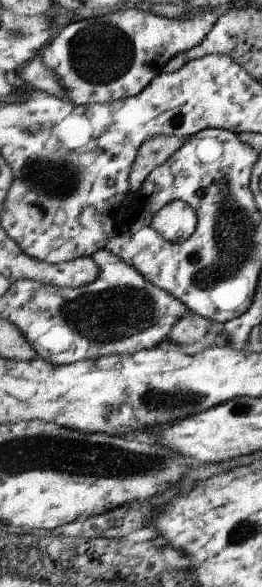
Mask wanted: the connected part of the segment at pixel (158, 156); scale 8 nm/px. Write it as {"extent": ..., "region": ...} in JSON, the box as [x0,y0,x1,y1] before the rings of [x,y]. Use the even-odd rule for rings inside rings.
{"extent":[129,134,189,196],"region":[[[161,134],[149,138],[135,160],[133,172],[129,176],[131,182],[132,196],[143,186],[147,177],[156,169],[163,165],[178,151],[189,139],[175,138],[173,134],[166,136]]]}

